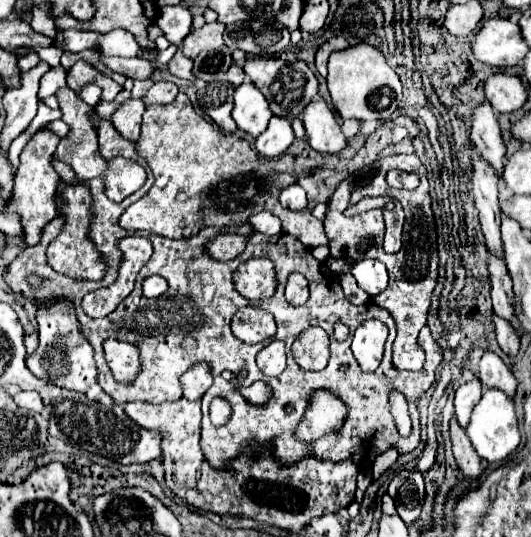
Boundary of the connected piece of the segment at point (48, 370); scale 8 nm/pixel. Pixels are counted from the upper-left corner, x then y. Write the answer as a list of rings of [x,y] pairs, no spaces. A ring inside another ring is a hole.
[[[52,296],[50,304],[42,304],[36,312],[40,342],[34,354],[28,356],[26,364],[34,376],[48,384],[56,384],[68,390],[86,392],[96,382],[96,364],[92,358],[92,346],[80,332],[80,322],[68,300]]]

